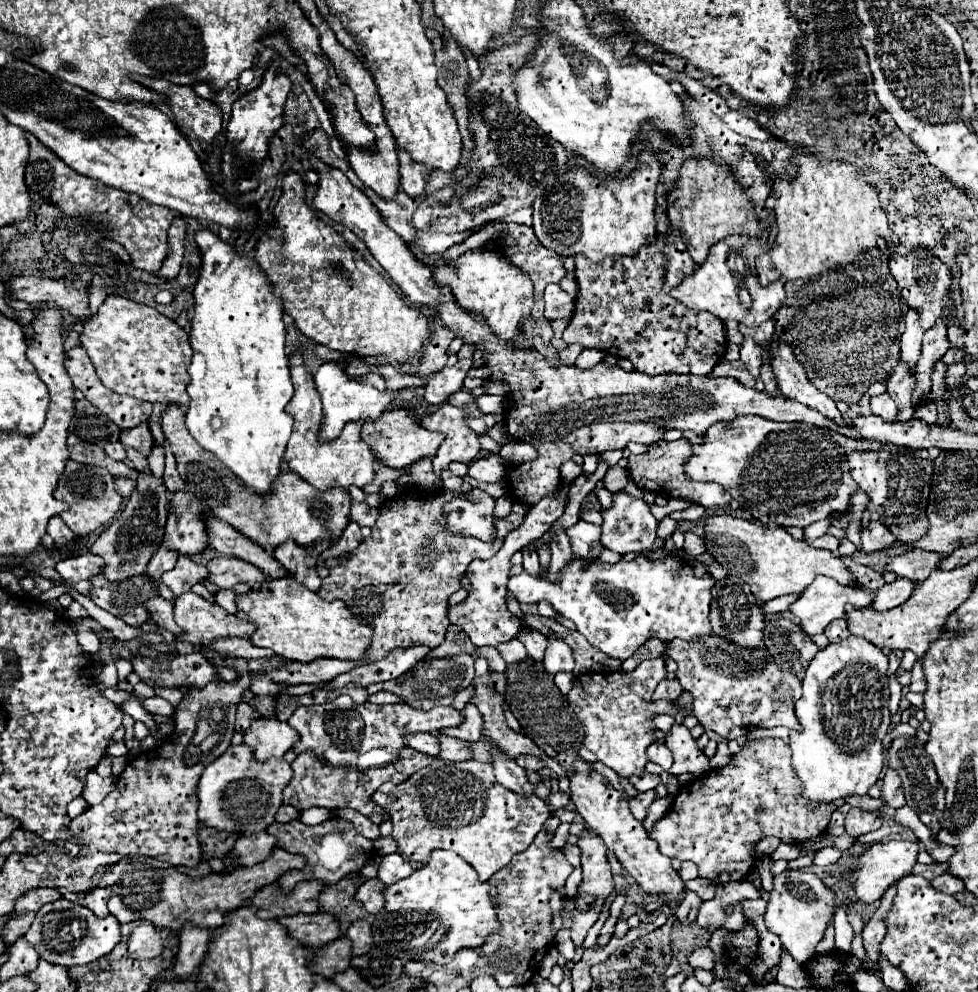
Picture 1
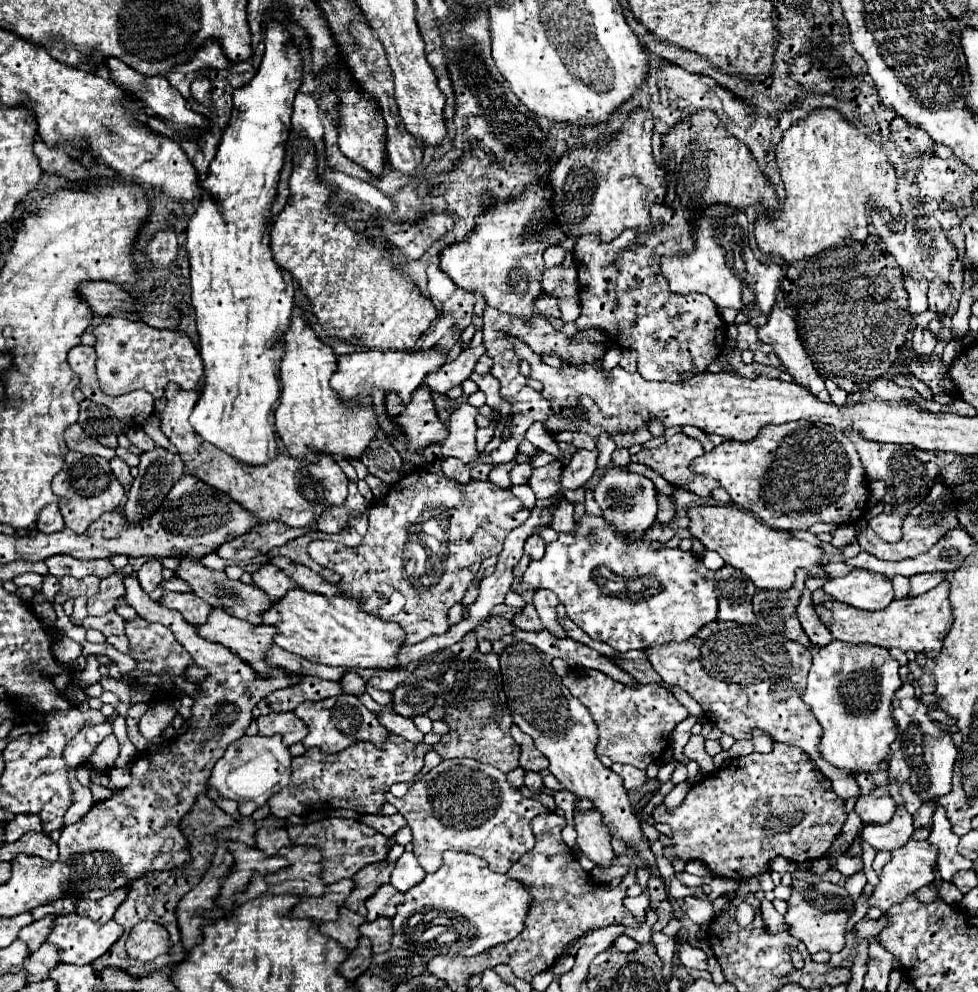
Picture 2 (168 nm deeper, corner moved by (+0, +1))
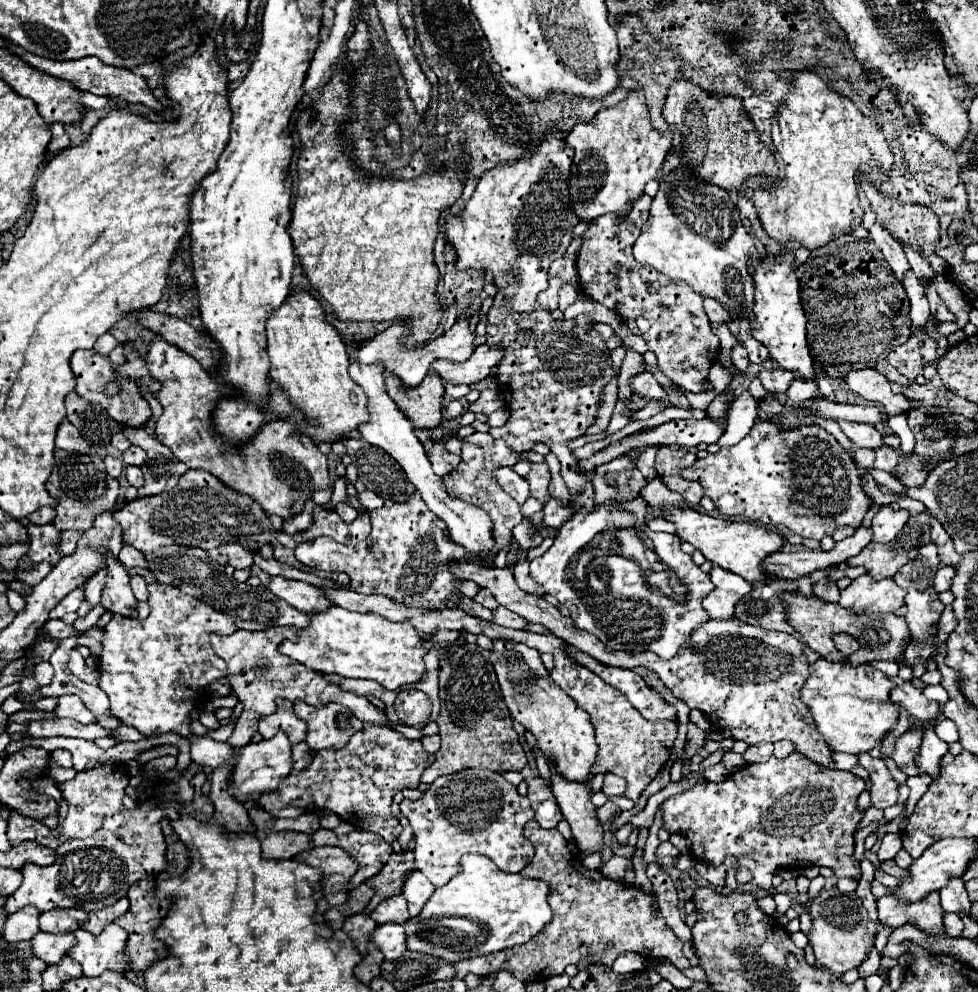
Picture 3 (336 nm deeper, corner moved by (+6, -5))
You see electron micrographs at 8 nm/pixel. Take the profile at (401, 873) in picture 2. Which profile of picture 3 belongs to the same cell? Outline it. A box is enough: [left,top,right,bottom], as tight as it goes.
[403,871,435,919]

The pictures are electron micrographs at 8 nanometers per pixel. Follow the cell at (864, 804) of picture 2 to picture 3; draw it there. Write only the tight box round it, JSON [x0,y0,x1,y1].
[859,753,897,809]

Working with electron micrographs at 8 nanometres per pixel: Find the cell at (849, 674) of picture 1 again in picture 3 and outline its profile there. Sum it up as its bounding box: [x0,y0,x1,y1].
[801,635,899,755]

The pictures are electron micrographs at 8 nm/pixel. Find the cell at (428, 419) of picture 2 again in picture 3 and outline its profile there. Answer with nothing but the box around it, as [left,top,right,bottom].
[385,373,445,429]

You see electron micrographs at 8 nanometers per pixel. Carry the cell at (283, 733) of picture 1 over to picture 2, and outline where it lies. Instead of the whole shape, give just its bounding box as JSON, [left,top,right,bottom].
[257,713,307,747]

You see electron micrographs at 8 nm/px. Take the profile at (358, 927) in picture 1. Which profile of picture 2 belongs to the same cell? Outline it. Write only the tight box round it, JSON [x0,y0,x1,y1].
[359,917,391,953]

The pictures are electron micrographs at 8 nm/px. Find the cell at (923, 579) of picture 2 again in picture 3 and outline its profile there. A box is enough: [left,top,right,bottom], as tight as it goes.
[935,565,955,591]

